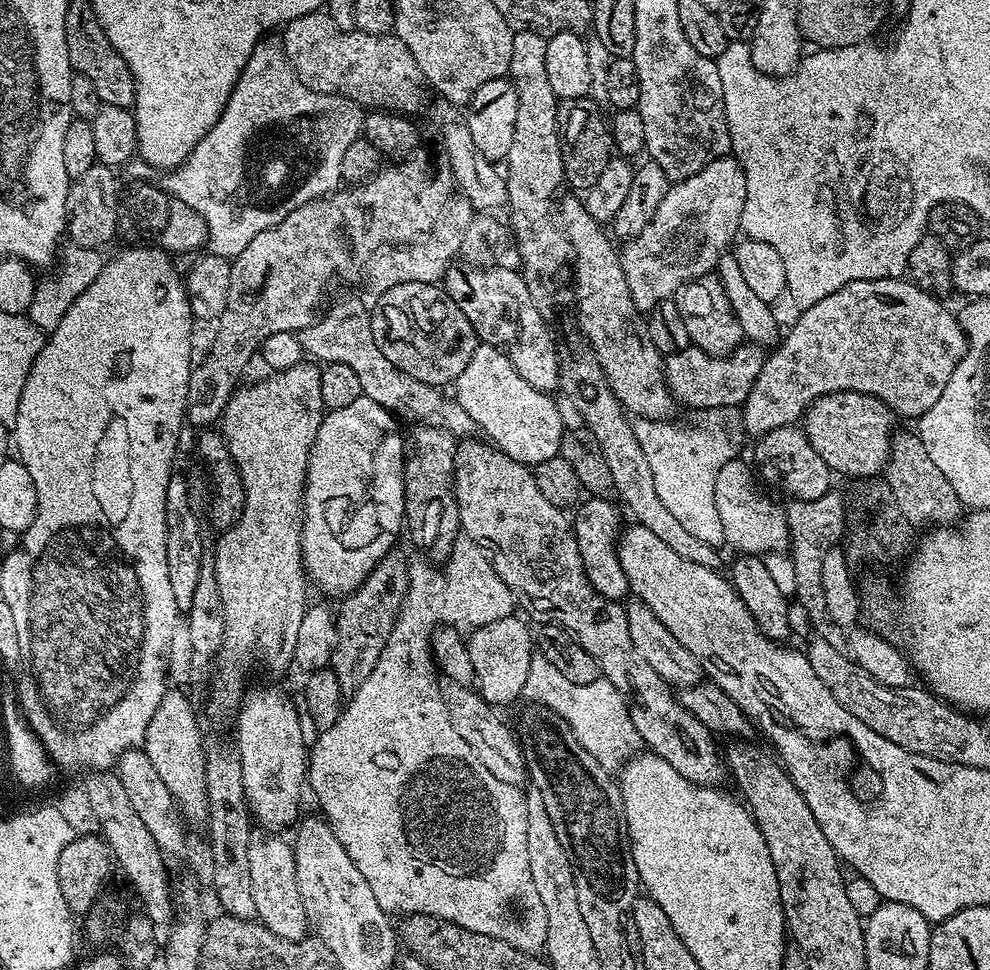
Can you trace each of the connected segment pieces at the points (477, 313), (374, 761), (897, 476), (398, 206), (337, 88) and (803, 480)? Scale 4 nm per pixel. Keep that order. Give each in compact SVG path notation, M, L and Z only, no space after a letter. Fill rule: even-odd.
M467 262L448 265L442 277L442 287L457 303L477 337L492 344L508 356L514 370L538 391L555 393L562 364L556 361L556 344L548 333L546 318L538 310L523 275L512 268L476 267Z
M461 535L452 544L452 551L448 553L443 561L444 569L435 568L432 564L413 563L408 569L408 589L404 595L404 601L400 607L400 612L396 615L394 626L390 630L390 638L378 658L378 666L370 670L370 678L362 682L362 686L356 688L356 692L343 707L340 716L334 726L323 729L320 736L310 748L310 756L313 761L321 760L328 764L328 784L332 789L328 792L328 797L324 800L324 812L329 824L332 826L332 833L342 842L346 854L362 870L362 878L370 882L370 890L374 890L374 898L378 898L378 906L384 913L394 914L394 912L404 912L403 914L428 913L436 917L437 920L448 920L452 924L462 926L471 932L481 932L487 936L499 936L501 940L510 942L515 948L520 948L524 952L533 954L539 953L544 948L546 938L546 910L540 905L532 891L532 879L530 878L530 854L528 853L528 843L526 842L526 806L524 805L526 796L515 784L508 784L505 780L494 778L486 766L470 750L470 746L460 737L458 730L450 724L450 714L444 705L444 693L441 685L436 685L438 668L434 663L432 655L432 633L441 625L448 625L459 630L471 630L481 628L495 620L501 620L513 615L514 597L512 591L505 586L502 578L492 568L492 563L488 561L487 554L469 536ZM511 904L521 904L520 912L524 917L521 920L512 921L510 917L504 916L508 912Z
M897 431L892 438L888 464L882 473L894 494L894 502L901 517L912 524L928 524L924 526L948 526L959 521L962 516L962 505L958 494L954 494L954 486L934 466L934 462L926 454L926 446L922 446L915 431Z
M422 151L412 152L399 161L401 164L381 167L364 183L344 186L341 192L332 190L327 194L317 195L304 206L298 206L298 210L291 211L284 221L262 230L235 256L230 270L230 298L226 298L226 306L218 317L220 329L216 332L216 341L213 342L204 365L201 368L200 365L193 367L190 374L188 405L184 415L191 427L193 424L196 430L211 428L221 419L222 402L229 400L236 391L248 359L259 353L266 338L278 331L299 334L317 319L321 311L320 299L323 298L328 283L335 278L336 272L348 272L356 264L352 257L352 236L358 243L368 243L375 250L380 250L385 246L407 246L421 234L431 233L432 225L443 216L448 207L454 192L454 181L447 167L439 168Z
M327 10L302 14L282 29L282 43L286 58L292 63L296 76L311 93L324 92L341 97L364 110L383 110L392 113L414 114L420 108L426 93L426 81L420 75L414 54L406 50L406 42L394 34L379 36L355 30L347 32L339 28Z
M782 426L778 430L770 430L766 435L759 437L755 444L756 449L753 450L751 459L759 479L763 483L765 480L770 487L777 488L782 495L788 496L789 501L822 498L822 494L829 492L830 470L826 462L818 458L814 446L810 446L803 427Z

